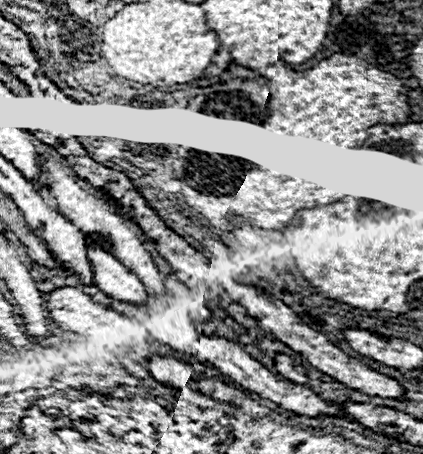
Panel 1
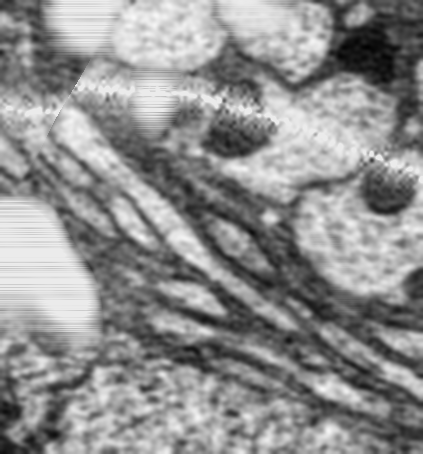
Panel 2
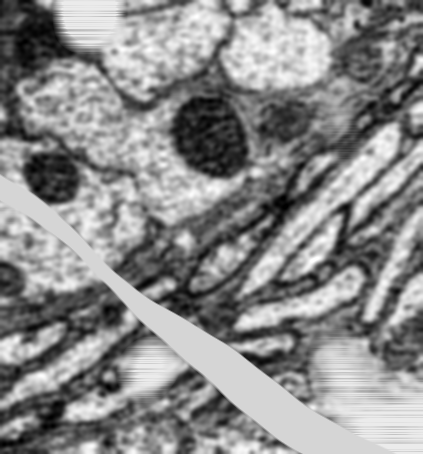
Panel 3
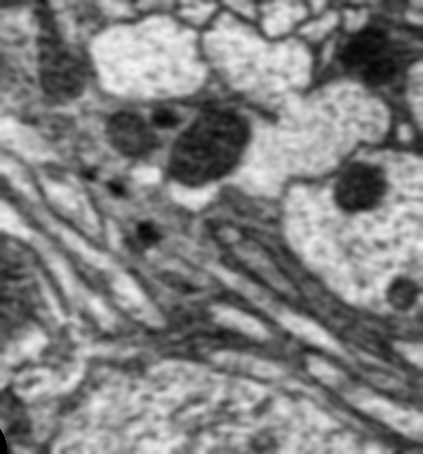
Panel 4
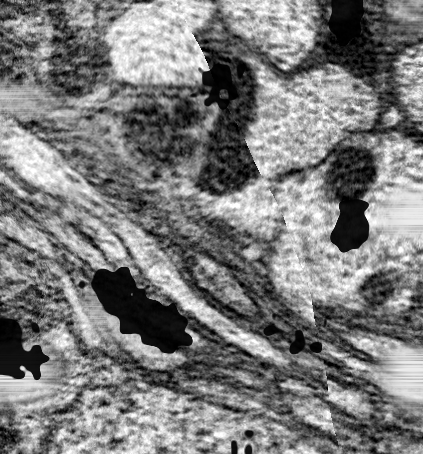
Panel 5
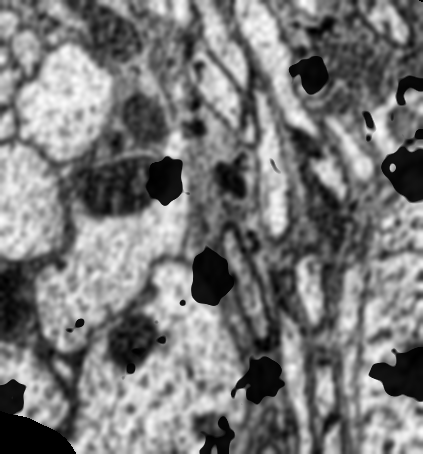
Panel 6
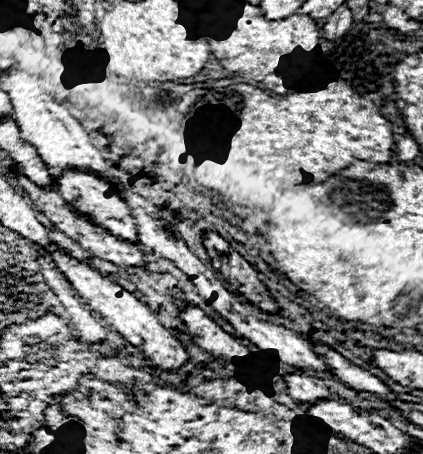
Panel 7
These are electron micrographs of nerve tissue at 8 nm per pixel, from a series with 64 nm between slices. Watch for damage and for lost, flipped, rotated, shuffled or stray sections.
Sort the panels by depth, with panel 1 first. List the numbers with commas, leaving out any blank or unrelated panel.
1, 3, 2, 5, 7, 4, 6

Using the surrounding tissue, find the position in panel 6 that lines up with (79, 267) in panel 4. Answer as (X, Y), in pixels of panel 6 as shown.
(290, 133)

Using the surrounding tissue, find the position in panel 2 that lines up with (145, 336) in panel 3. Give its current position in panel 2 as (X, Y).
(285, 327)

